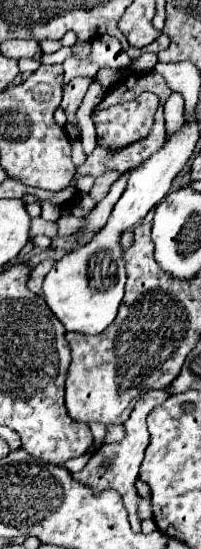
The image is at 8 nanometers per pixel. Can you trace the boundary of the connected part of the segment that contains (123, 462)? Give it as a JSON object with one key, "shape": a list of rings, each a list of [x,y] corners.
{"shape":[[[148,390],[144,392],[144,396],[136,402],[130,418],[124,422],[124,428],[126,428],[126,436],[122,442],[114,442],[114,444],[102,444],[90,458],[88,466],[82,470],[82,472],[76,472],[72,474],[76,480],[88,484],[92,490],[106,490],[106,488],[114,488],[120,492],[122,500],[124,500],[124,506],[128,510],[128,518],[130,518],[130,526],[134,532],[140,532],[140,518],[136,514],[136,506],[138,506],[138,492],[136,492],[136,478],[138,478],[138,470],[140,470],[140,464],[144,460],[144,452],[148,448],[148,440],[150,440],[150,434],[148,434],[148,428],[146,428],[146,416],[150,414],[152,408],[160,406],[164,400],[168,398],[168,392],[164,390]]]}

